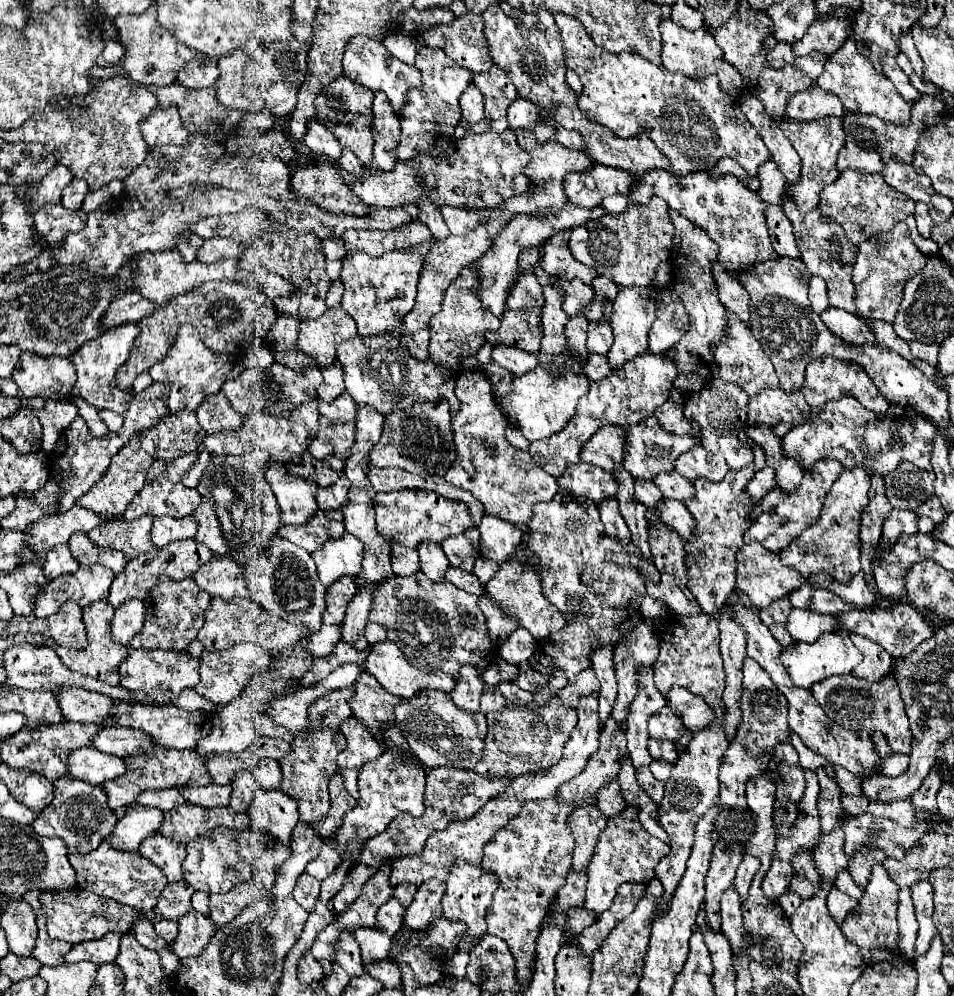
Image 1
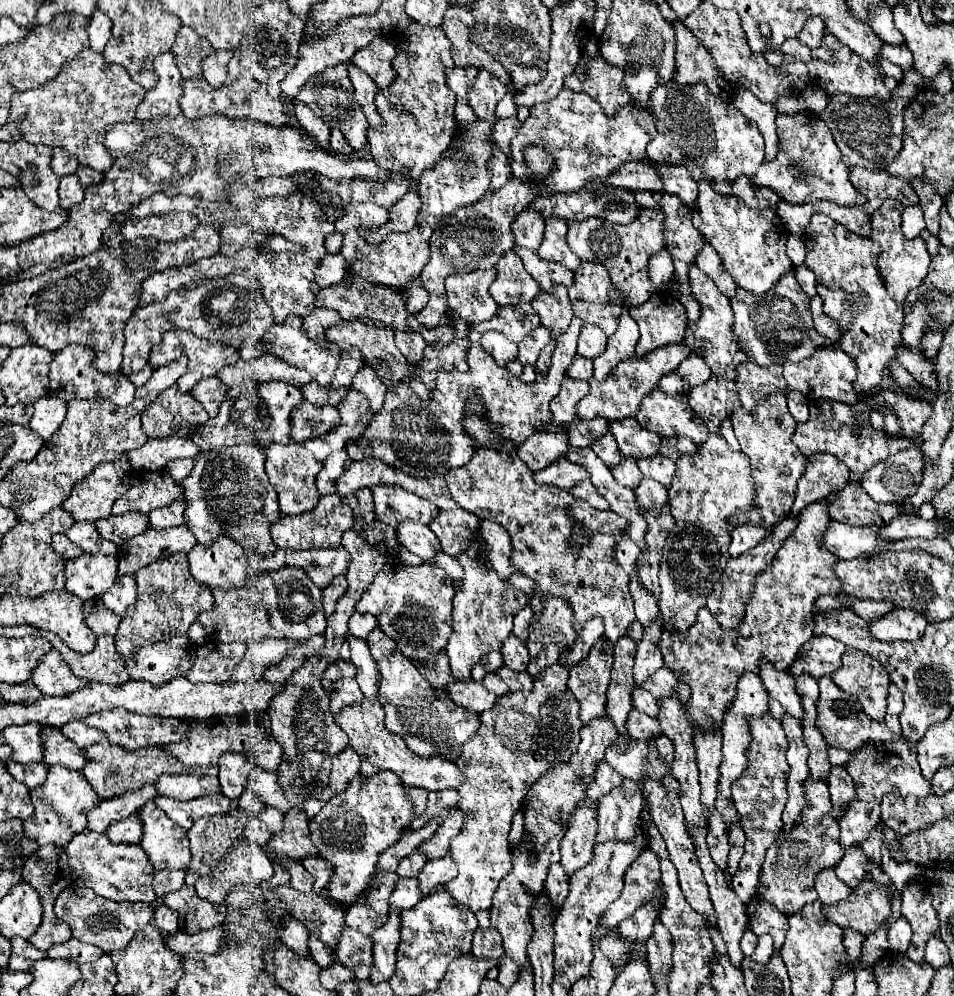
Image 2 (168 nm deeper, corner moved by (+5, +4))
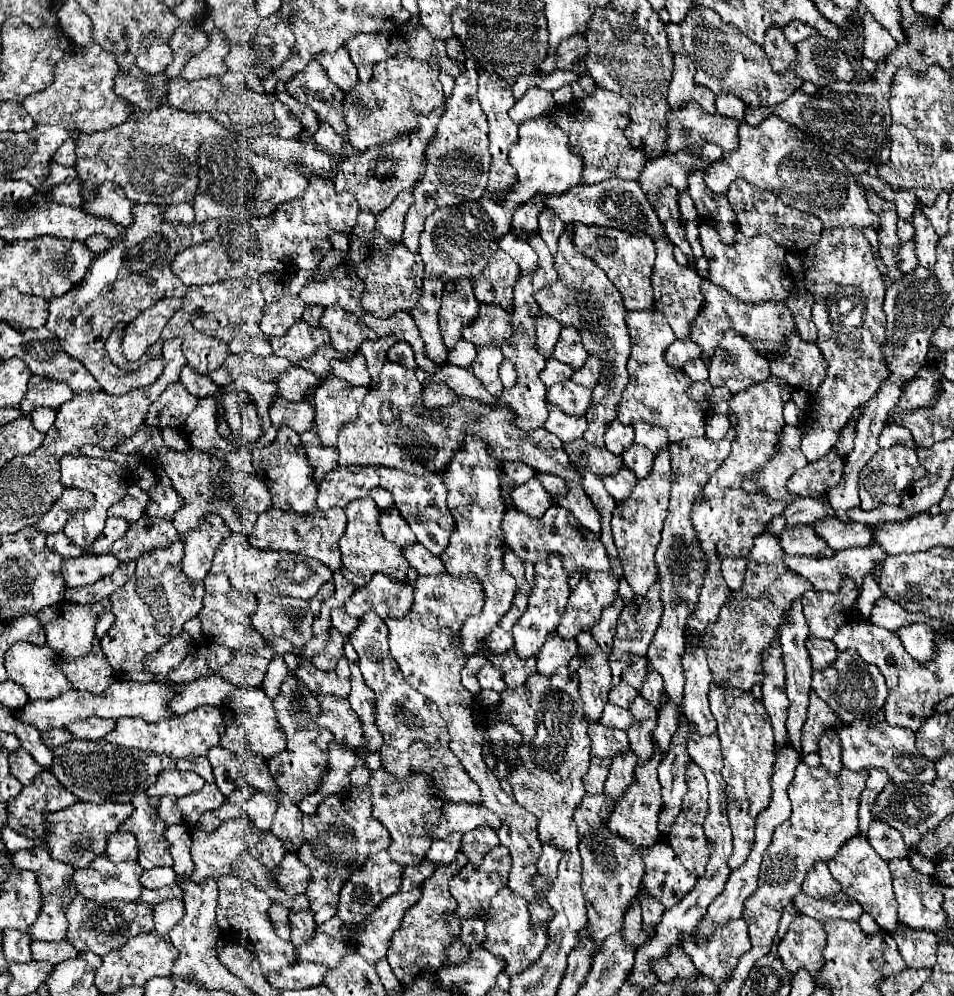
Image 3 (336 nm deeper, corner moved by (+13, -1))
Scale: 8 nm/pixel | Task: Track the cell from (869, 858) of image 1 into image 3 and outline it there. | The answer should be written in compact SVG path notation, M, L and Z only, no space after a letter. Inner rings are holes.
M851 722L849 726L843 726L837 730L841 738L841 762L843 768L861 772L871 768L883 768L893 784L905 784L905 782L921 782L931 784L935 780L935 768L933 762L929 762L917 748L915 748L915 734L907 728L889 726L887 722L871 726L869 722Z

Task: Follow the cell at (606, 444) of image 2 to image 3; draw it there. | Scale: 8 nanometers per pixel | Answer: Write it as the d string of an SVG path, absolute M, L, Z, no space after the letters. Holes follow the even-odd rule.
M571 224L565 228L565 236L561 236L559 250L553 258L559 280L555 282L555 286L549 286L549 288L537 292L535 298L541 306L541 310L545 314L553 316L561 326L577 328L583 336L583 344L587 348L587 352L593 356L599 356L601 362L605 364L605 372L601 374L599 384L593 390L593 402L591 402L593 406L589 406L589 410L585 414L589 428L583 434L583 440L587 444L605 448L603 434L605 434L607 426L617 418L617 404L621 402L621 394L629 380L625 364L627 364L627 358L631 352L631 340L629 340L627 324L623 320L625 308L623 308L619 290L613 286L613 282L609 282L605 272L595 262L585 258L581 252L573 250L573 244L569 242L571 228L573 228Z

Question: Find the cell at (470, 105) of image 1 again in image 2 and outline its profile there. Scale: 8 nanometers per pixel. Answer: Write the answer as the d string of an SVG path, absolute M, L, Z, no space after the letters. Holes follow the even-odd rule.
M449 67L449 73L447 75L447 83L449 83L449 89L461 97L461 99L467 99L467 91L471 87L471 83L475 81L475 75L477 75L477 67Z

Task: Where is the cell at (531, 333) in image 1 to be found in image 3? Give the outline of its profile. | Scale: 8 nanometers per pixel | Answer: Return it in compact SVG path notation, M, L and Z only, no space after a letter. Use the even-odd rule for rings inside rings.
M481 304L479 318L463 330L463 338L473 344L503 346L513 334L511 314L497 304Z

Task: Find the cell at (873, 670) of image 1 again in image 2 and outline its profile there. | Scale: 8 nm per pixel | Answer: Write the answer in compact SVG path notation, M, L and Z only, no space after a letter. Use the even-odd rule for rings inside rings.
M847 647L843 653L843 667L833 673L833 683L859 699L863 713L871 719L881 719L885 715L889 673L867 653Z

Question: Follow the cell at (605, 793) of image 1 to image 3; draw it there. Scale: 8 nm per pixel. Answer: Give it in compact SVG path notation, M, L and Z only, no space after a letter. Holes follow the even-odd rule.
M591 758L589 772L583 778L587 794L601 794L603 792L603 784L605 784L605 778L609 774L609 766L611 766L611 760Z

